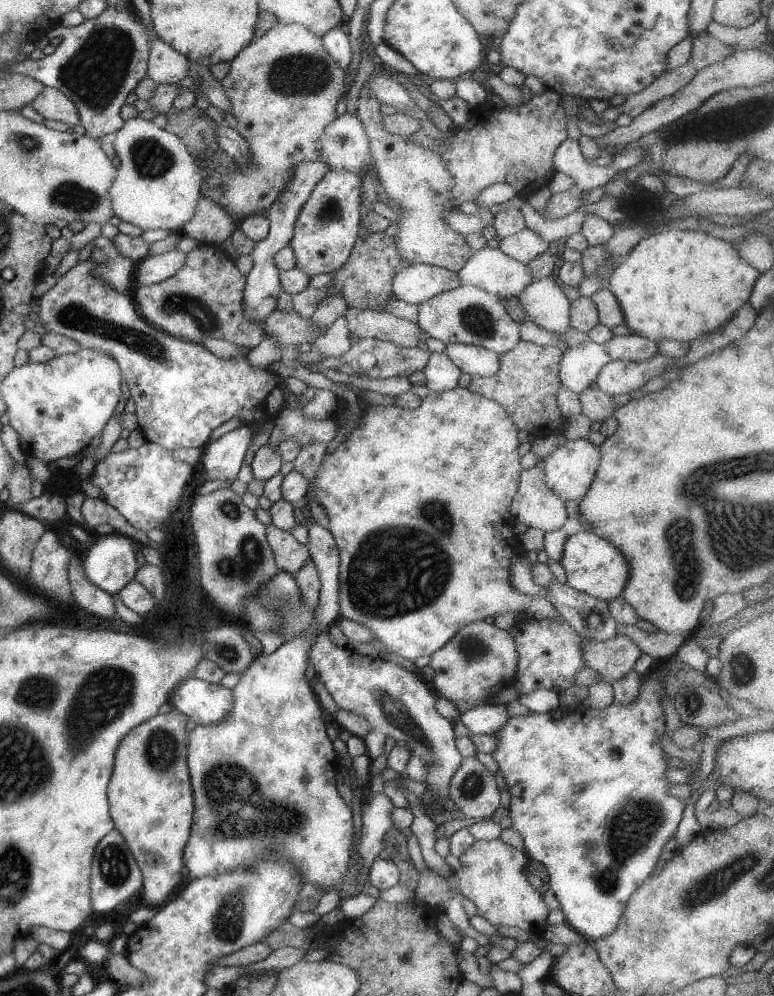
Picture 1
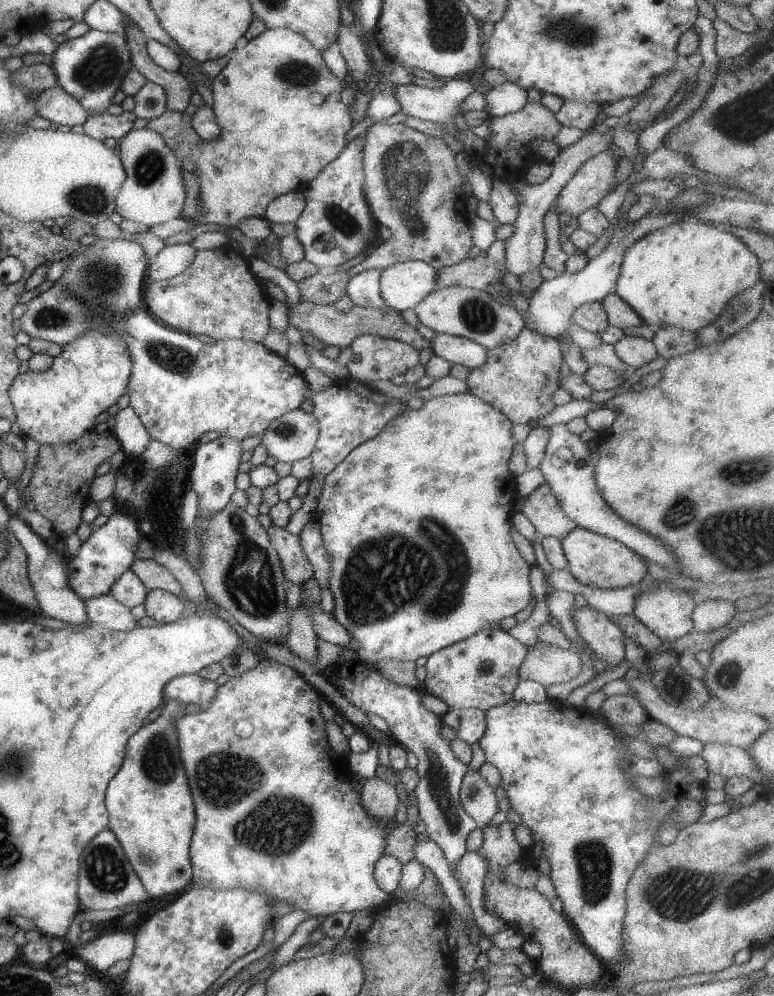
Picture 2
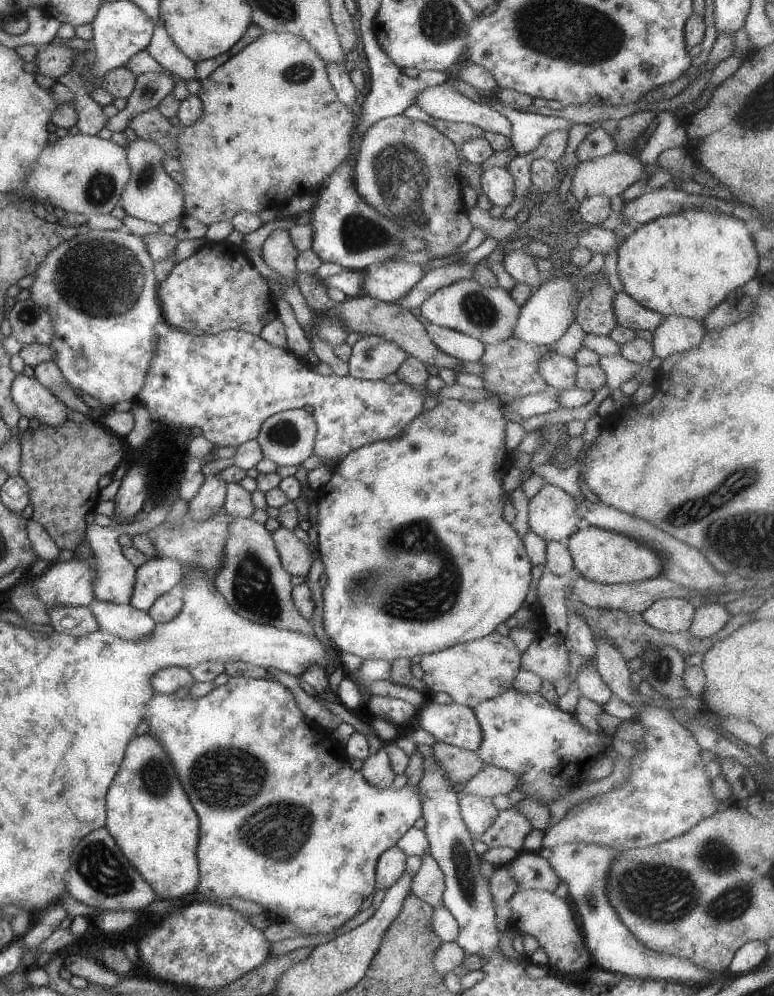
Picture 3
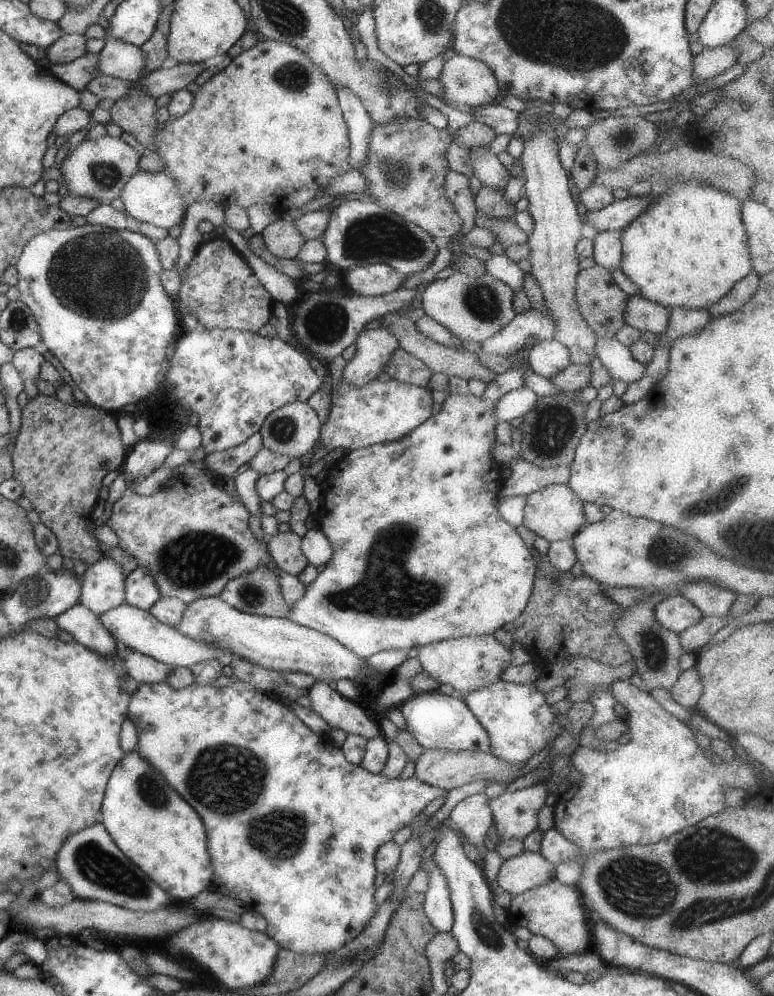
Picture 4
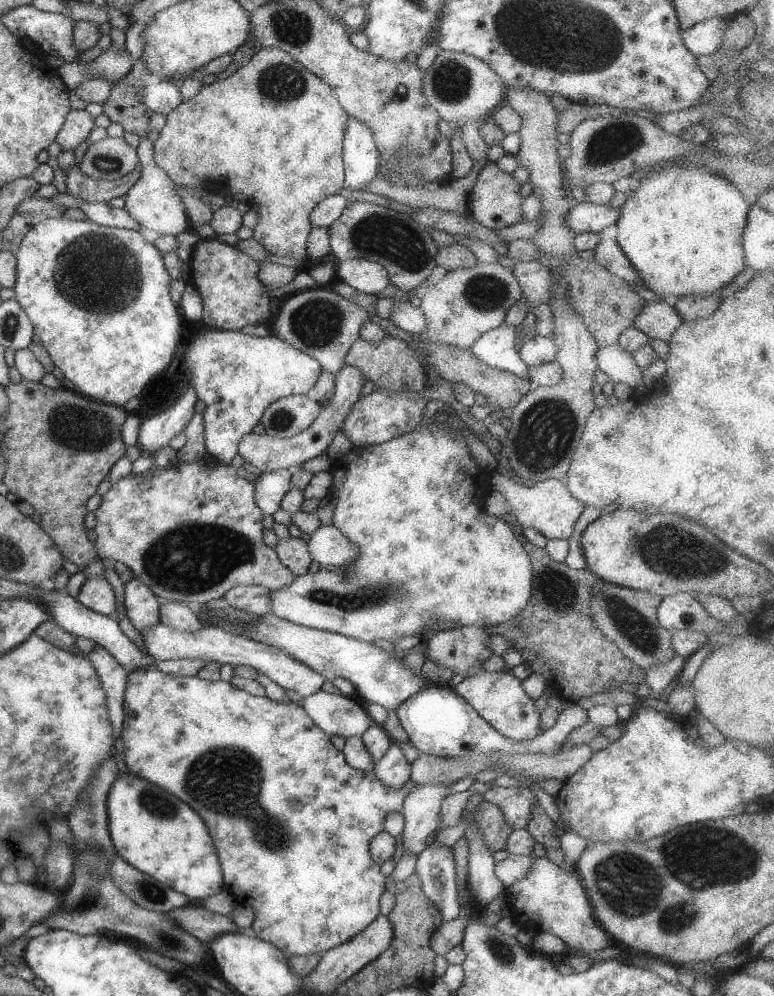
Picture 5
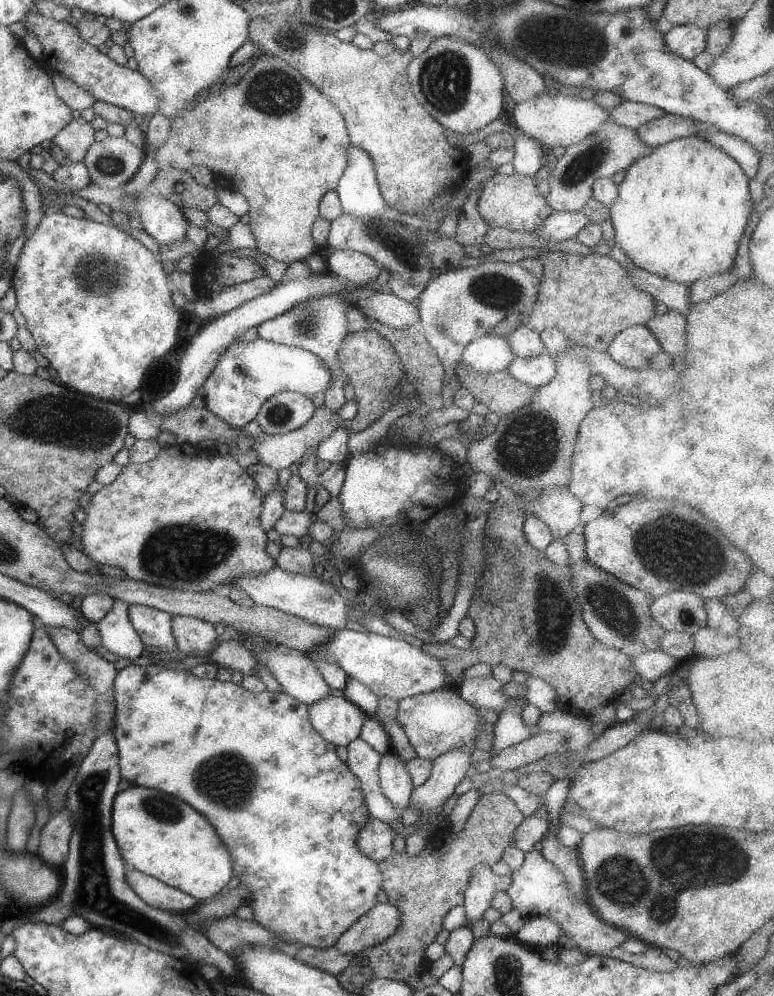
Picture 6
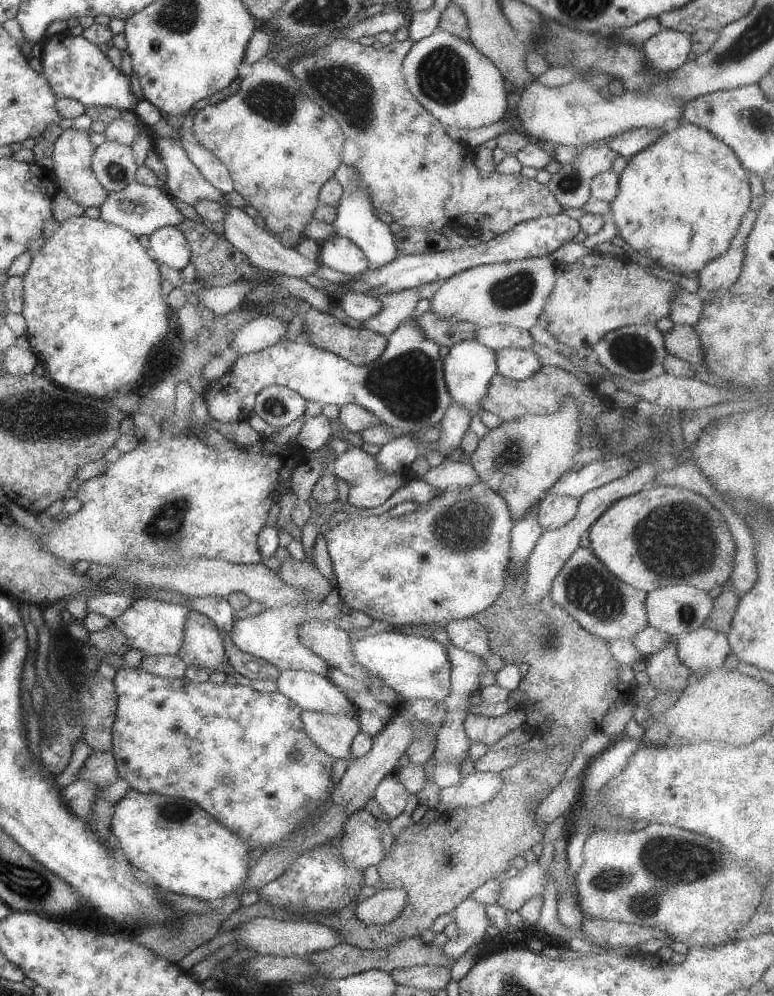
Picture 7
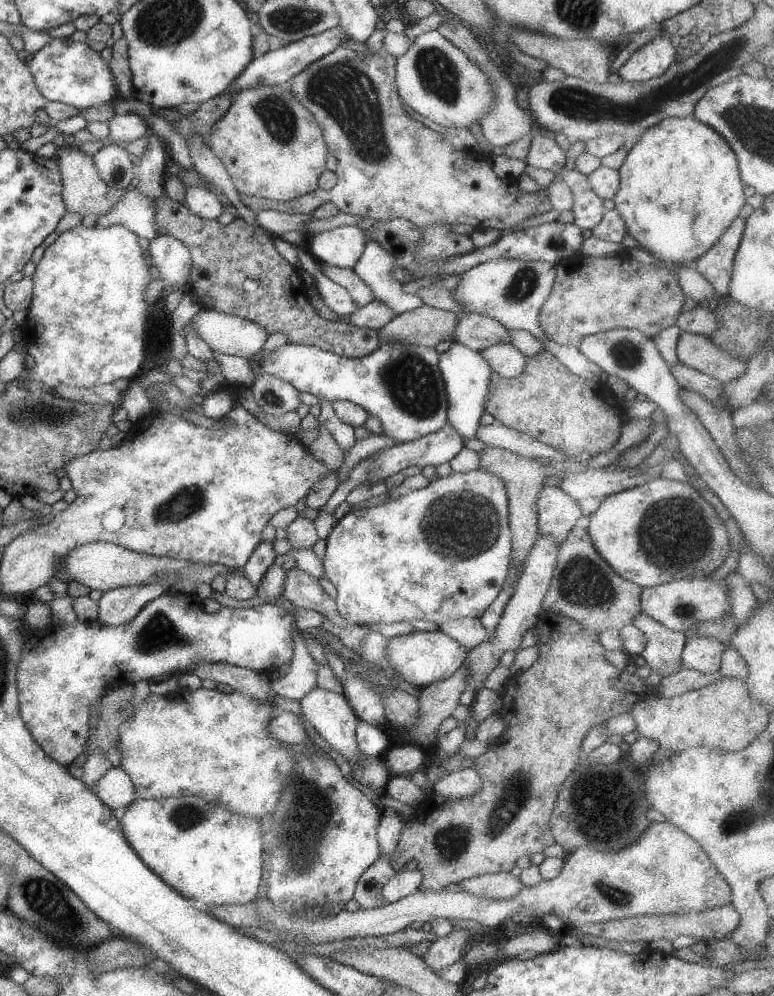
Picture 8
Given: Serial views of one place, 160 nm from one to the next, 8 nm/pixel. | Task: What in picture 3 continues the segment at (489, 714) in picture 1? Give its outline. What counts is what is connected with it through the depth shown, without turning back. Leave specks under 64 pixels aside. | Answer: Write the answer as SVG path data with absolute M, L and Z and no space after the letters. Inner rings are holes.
M428 702L416 710L412 725L428 732L436 742L476 751L482 734L472 709L452 703Z

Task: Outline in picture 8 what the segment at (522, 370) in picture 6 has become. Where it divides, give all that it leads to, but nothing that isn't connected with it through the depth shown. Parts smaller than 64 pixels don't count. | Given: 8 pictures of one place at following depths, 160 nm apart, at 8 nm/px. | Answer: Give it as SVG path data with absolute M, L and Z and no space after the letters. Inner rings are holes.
M497 343L481 349L478 353L487 361L492 372L506 379L521 374L526 363L526 356L511 343Z

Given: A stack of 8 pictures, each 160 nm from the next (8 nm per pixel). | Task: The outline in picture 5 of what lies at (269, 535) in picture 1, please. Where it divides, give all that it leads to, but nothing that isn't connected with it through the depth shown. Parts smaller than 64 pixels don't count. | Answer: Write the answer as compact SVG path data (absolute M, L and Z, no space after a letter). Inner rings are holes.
M300 537L282 538L277 541L274 551L283 566L295 576L305 574L312 561L306 545Z

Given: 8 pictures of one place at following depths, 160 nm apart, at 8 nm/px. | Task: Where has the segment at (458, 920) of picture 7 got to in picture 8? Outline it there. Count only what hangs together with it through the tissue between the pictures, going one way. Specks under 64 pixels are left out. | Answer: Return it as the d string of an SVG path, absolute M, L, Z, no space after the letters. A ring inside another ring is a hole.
M453 928L444 937L437 937L433 940L425 953L423 962L435 972L439 967L453 964L462 956L461 950L464 949L467 941L475 939L467 929Z

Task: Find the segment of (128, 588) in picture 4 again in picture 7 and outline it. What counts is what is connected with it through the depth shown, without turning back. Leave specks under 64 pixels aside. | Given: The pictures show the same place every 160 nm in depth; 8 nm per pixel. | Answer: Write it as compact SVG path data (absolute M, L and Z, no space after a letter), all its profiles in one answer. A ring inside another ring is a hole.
M139 598L119 615L114 618L114 625L125 635L130 648L143 652L142 656L154 657L177 654L184 635L184 620L190 608Z

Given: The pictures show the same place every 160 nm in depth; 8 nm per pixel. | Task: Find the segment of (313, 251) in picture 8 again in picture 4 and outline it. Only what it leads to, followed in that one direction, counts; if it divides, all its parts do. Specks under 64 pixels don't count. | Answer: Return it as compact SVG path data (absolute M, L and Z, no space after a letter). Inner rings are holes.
M383 263L368 264L365 266L358 266L340 273L343 280L343 285L349 286L351 290L357 295L364 297L381 296L402 286L405 277L401 276L396 270Z

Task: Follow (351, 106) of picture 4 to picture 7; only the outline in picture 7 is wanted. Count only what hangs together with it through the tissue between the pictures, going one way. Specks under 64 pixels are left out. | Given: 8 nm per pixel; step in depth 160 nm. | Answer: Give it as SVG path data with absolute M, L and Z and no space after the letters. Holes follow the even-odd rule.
M341 163L335 169L332 178L342 188L340 201L335 206L336 215L332 222L332 225L335 227L335 234L348 238L363 251L368 262L366 269L375 270L393 260L399 255L394 242L394 236L389 231L389 225L377 218L378 213L370 201L370 194L360 185L356 170Z

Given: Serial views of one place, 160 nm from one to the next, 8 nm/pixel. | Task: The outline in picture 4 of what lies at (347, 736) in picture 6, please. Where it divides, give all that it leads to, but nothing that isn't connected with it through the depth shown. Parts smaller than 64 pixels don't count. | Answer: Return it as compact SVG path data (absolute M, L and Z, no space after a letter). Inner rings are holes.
M315 681L307 691L310 709L327 722L327 729L340 728L348 735L359 735L366 741L381 734L377 722L366 718L358 703L343 698L327 687L327 683Z

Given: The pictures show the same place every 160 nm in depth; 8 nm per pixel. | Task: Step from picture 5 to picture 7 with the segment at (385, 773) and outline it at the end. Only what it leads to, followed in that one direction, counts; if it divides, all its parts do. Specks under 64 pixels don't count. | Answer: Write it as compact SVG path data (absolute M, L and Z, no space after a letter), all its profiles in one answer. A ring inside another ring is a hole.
M396 773L386 774L376 784L372 798L377 802L383 814L387 814L389 820L403 812L407 798L412 794L405 790L405 787L397 780Z

